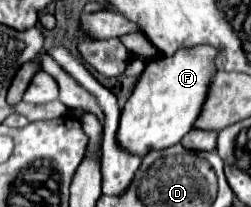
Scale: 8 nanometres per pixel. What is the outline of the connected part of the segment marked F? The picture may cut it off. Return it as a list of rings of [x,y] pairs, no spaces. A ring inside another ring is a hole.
[[[198,46],[190,50],[178,50],[174,56],[160,56],[146,64],[140,82],[120,114],[118,144],[128,154],[144,158],[152,150],[164,150],[182,140],[192,130],[200,108],[206,100],[208,82],[214,76],[214,48]]]

